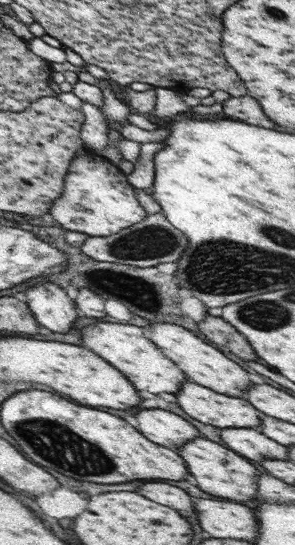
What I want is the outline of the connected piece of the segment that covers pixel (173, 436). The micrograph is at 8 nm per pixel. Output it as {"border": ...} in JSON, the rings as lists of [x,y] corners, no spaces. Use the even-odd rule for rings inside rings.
{"border":[[[141,409],[135,416],[139,430],[143,430],[151,442],[159,442],[159,446],[173,448],[199,436],[199,432],[187,420],[164,409]]]}

